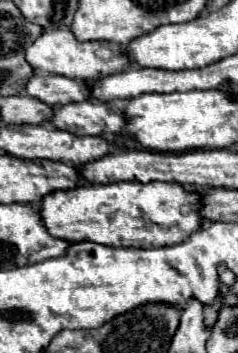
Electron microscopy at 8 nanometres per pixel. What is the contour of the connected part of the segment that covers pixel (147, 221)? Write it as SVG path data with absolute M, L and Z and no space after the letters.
M110 183L76 185L66 191L52 191L40 201L44 227L56 239L68 243L92 241L110 247L166 247L186 241L200 229L200 195L176 183Z

